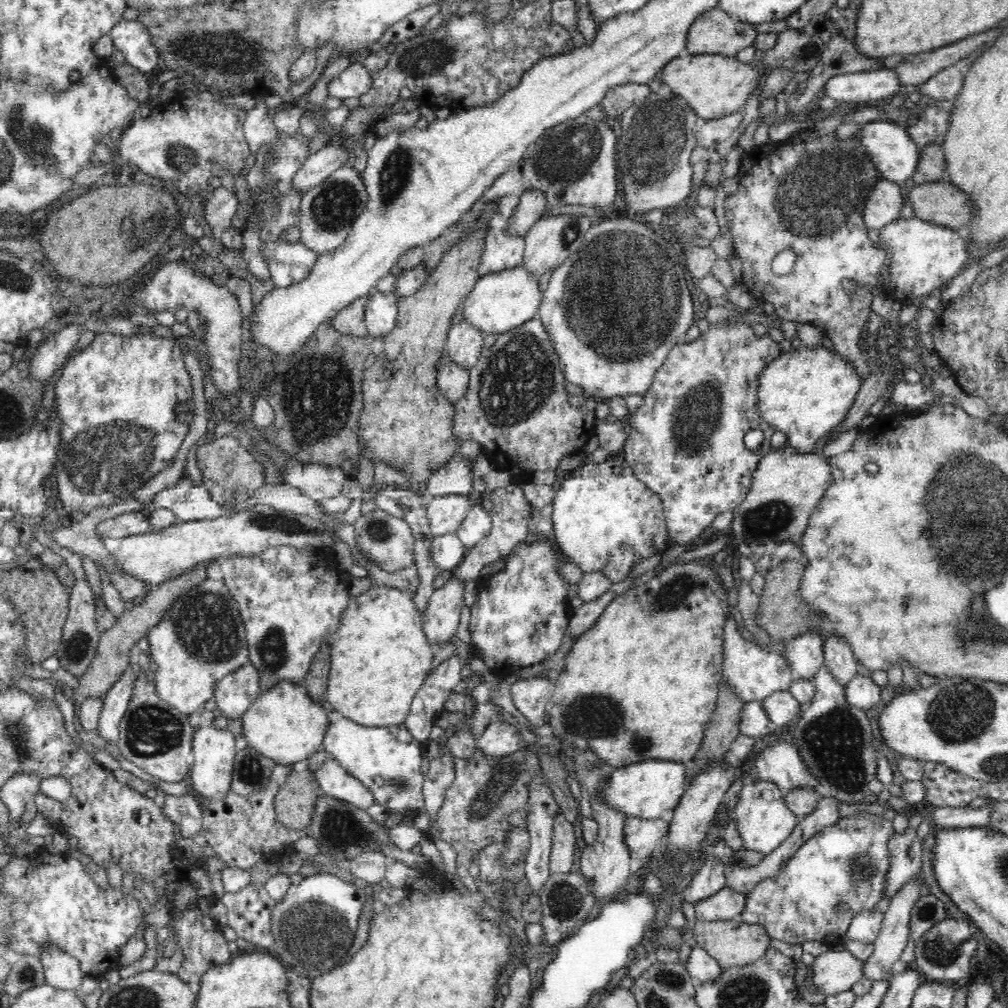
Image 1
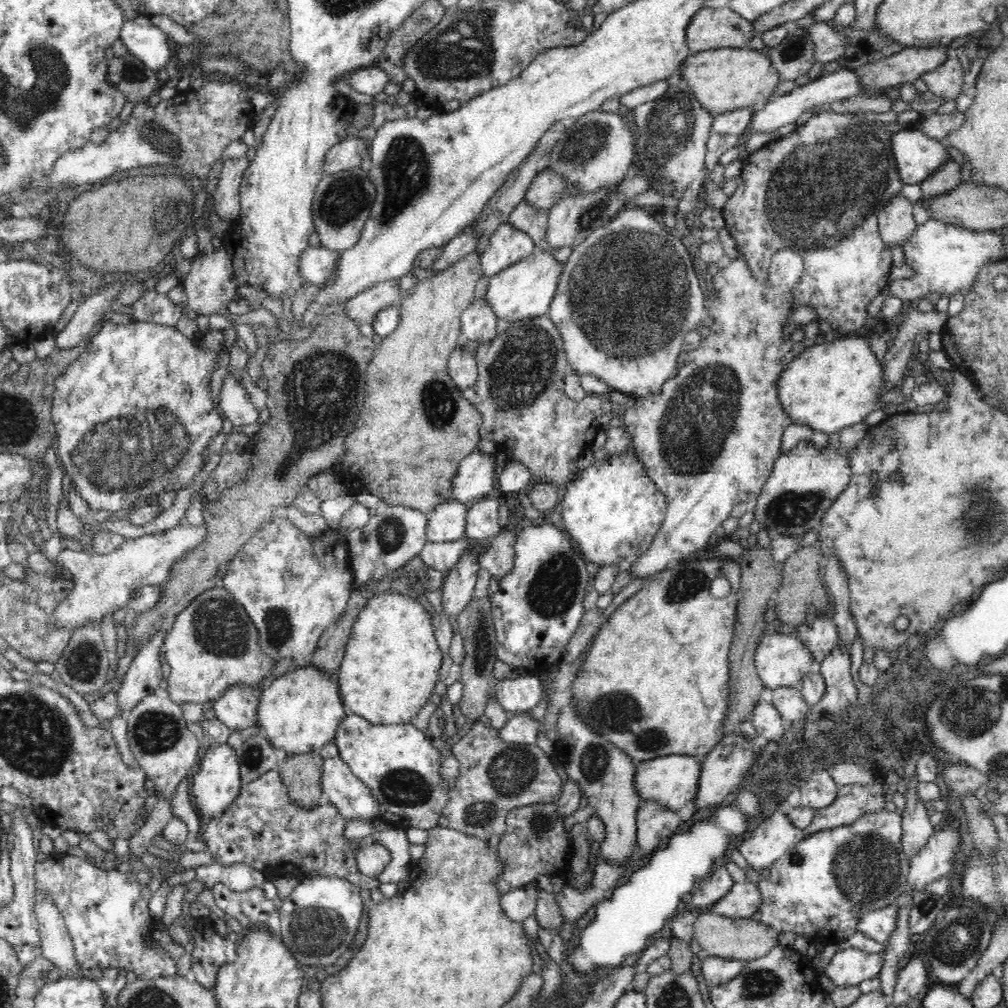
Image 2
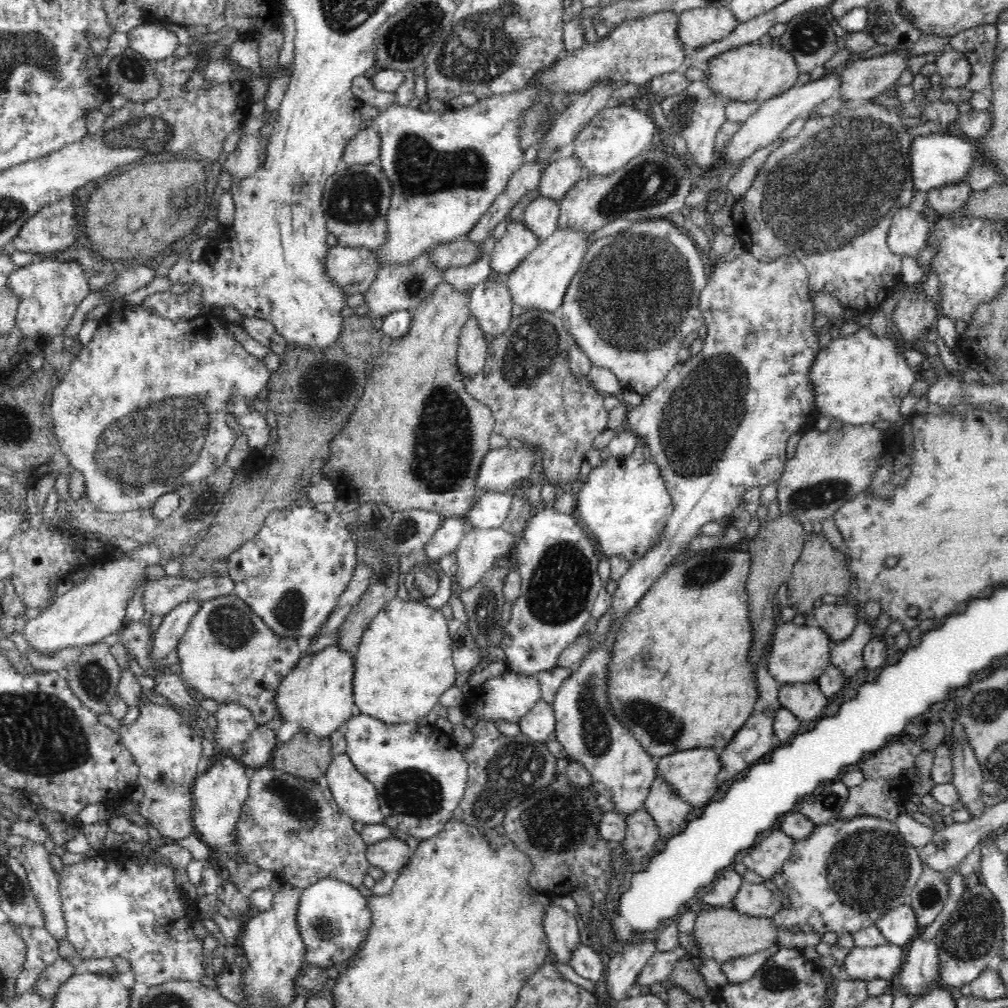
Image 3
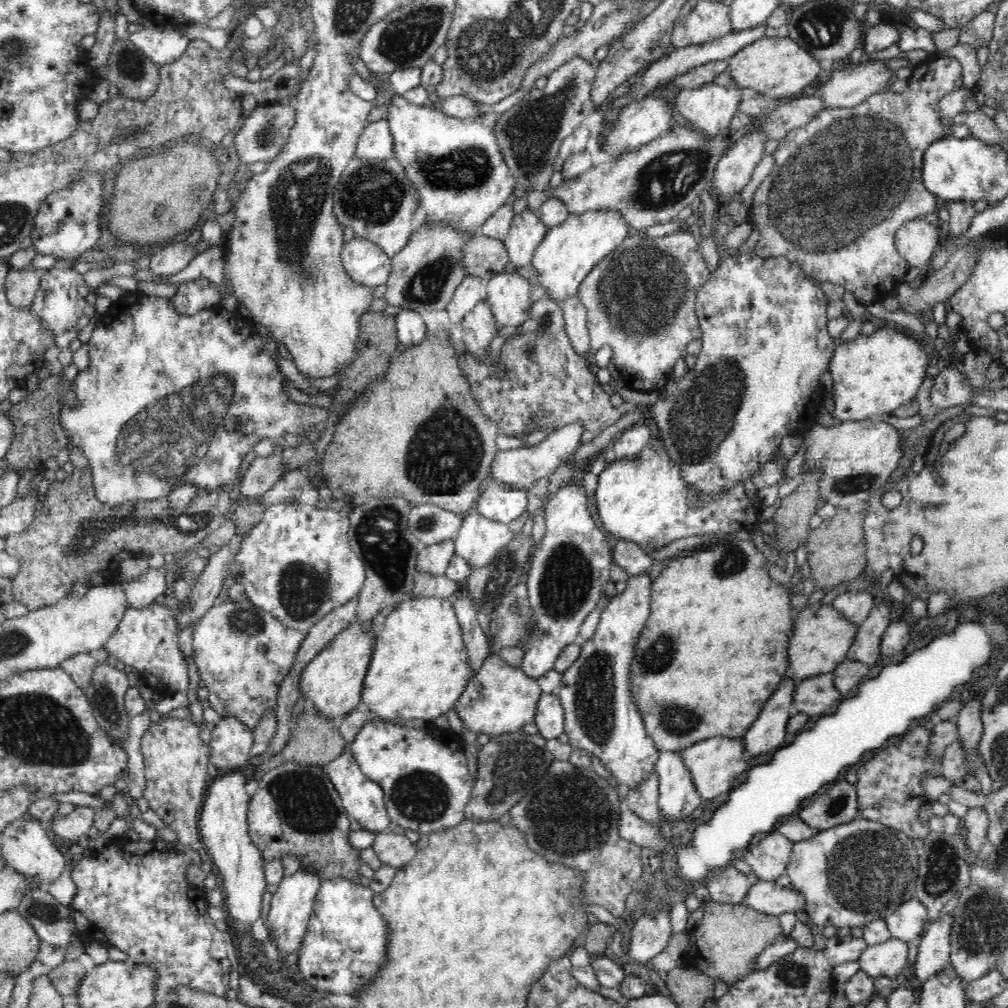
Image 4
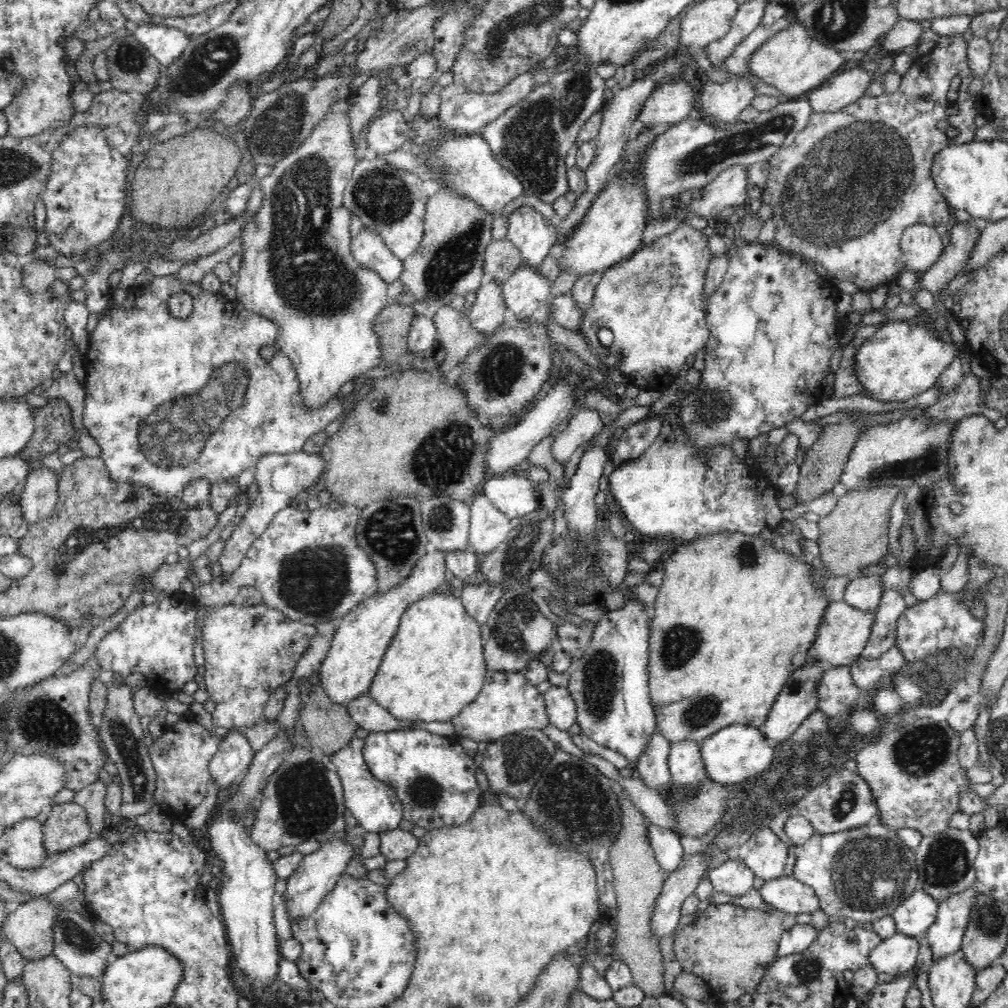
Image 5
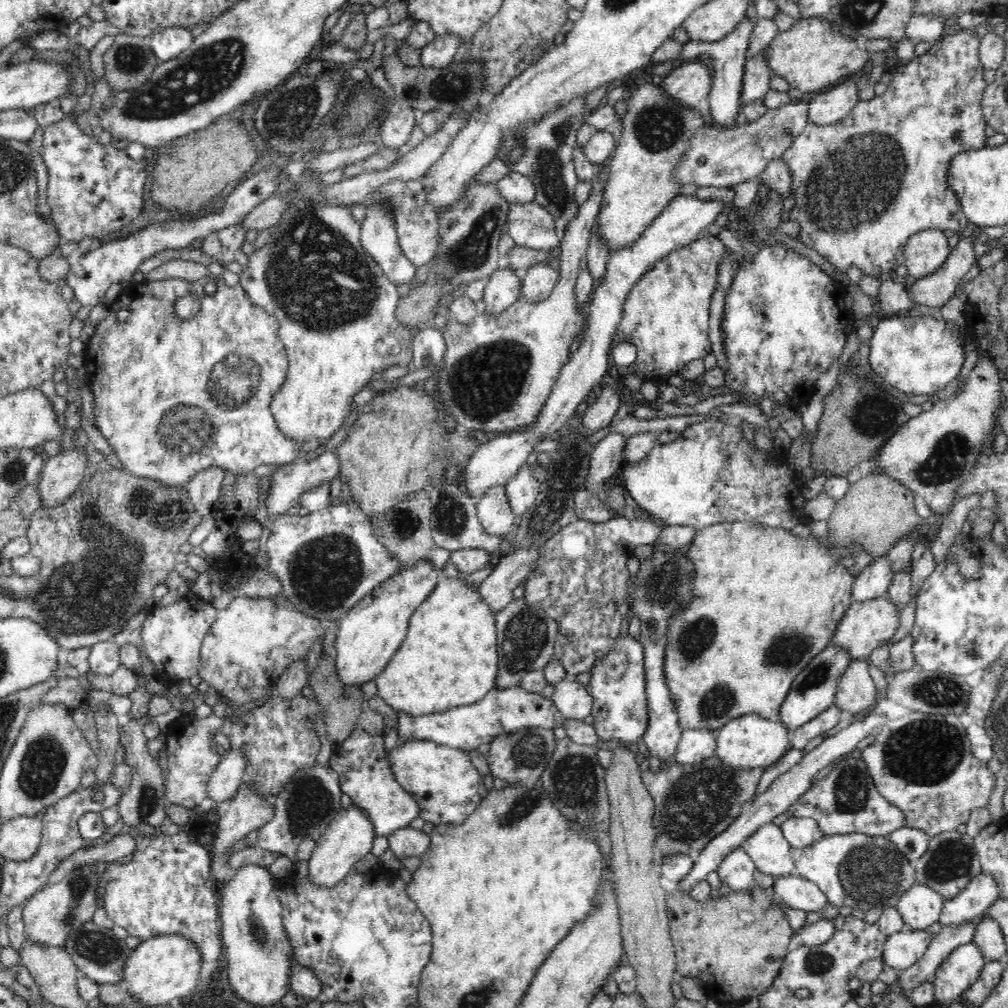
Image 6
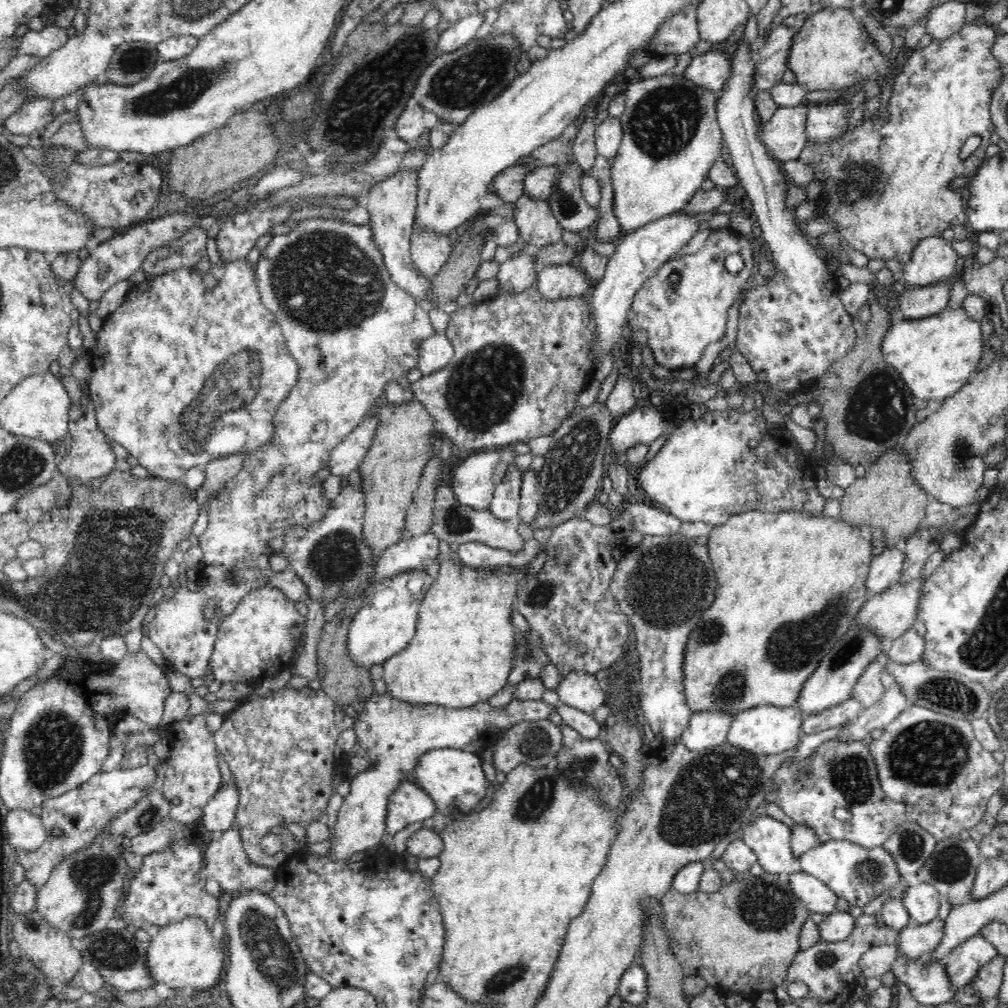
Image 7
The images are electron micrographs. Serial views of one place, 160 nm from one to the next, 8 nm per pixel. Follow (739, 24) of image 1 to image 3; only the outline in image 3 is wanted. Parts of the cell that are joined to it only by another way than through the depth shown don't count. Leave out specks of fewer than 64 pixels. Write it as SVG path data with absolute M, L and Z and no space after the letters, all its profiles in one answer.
M692 8L677 17L677 39L684 48L700 48L724 38L739 22L727 8Z

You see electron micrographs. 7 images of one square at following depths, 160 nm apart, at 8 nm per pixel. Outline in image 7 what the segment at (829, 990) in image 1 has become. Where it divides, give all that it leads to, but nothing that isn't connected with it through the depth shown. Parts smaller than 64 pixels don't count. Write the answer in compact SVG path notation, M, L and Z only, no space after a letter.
M936 917L927 923L914 923L904 928L897 935L900 955L902 953L910 956L913 960L932 953L944 938L944 928L946 921Z

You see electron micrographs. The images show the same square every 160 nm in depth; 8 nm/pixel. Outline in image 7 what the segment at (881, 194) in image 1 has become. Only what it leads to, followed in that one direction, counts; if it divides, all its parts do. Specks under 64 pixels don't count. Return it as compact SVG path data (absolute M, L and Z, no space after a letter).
M929 236L917 244L912 258L903 265L901 287L926 287L948 282L957 274L962 263L944 237Z

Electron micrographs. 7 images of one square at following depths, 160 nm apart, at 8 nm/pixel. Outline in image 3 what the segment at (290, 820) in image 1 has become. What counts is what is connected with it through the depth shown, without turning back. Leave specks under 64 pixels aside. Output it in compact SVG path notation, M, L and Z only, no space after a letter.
M299 730L288 742L278 743L268 765L304 779L324 778L332 759L331 735L318 737Z

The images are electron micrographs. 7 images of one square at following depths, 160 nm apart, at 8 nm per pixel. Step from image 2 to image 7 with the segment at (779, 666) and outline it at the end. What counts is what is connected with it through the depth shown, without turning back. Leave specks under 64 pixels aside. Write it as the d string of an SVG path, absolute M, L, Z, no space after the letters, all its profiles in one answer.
M920 575L910 582L898 583L884 592L871 595L868 602L860 610L860 614L854 620L855 625L874 628L882 635L882 638L894 640L906 634L914 628L920 612L920 600L923 595L924 586L928 576Z

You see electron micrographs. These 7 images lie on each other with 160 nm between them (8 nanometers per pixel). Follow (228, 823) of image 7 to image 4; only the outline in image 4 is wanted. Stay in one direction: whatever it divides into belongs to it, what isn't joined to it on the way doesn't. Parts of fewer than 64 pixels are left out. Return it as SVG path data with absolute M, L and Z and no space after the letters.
M233 716L221 718L211 727L210 762L223 775L240 771L252 761L249 752L253 744L252 730Z

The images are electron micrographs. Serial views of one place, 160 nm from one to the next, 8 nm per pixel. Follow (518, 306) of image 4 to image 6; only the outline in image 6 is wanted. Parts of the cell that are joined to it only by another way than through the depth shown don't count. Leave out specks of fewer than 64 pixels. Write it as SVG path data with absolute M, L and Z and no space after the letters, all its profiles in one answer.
M555 263L532 266L523 273L521 294L529 301L543 301L554 292L560 280L560 271Z

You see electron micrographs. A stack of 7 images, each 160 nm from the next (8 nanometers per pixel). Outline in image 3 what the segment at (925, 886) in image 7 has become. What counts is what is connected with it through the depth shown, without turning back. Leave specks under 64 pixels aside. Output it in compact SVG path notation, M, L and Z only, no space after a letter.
M902 905L887 912L878 918L876 925L880 927L888 942L898 946L914 940L916 934L921 932L916 911L912 910L911 905Z

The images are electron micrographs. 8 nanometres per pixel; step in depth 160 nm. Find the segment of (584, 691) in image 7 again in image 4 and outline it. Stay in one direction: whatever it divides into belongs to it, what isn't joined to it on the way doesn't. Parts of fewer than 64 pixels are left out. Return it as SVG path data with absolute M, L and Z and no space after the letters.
M557 692L541 693L534 722L538 728L537 734L545 739L558 738L560 734L565 733L564 705Z

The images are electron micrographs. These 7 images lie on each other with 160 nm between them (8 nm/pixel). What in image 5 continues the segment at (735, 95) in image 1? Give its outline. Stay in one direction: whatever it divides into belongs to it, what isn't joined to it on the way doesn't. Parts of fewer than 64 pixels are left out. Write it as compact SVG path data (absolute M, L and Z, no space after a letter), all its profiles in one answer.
M797 21L777 32L757 48L754 56L748 60L747 74L754 74L762 82L775 86L786 97L800 98L822 86L836 72L840 72L840 68L844 68L846 62L848 62L848 54L822 43L818 37L810 35L806 25Z

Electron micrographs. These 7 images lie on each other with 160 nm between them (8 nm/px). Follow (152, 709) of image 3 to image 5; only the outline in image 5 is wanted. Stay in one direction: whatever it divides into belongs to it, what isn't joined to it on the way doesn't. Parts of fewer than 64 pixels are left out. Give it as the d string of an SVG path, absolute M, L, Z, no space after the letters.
M181 719L170 724L169 728L166 726L166 732L162 732L157 741L148 741L150 757L158 773L155 792L157 804L166 806L172 812L184 807L192 810L204 800L212 782L209 764L218 752L219 741L197 721Z

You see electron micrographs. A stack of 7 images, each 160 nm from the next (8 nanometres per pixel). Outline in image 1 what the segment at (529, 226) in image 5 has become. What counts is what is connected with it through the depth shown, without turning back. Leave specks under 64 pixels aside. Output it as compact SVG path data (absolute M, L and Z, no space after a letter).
M500 213L490 222L485 234L485 243L478 268L480 276L486 276L498 271L522 265L526 241L524 235L512 235L506 231L507 220Z

